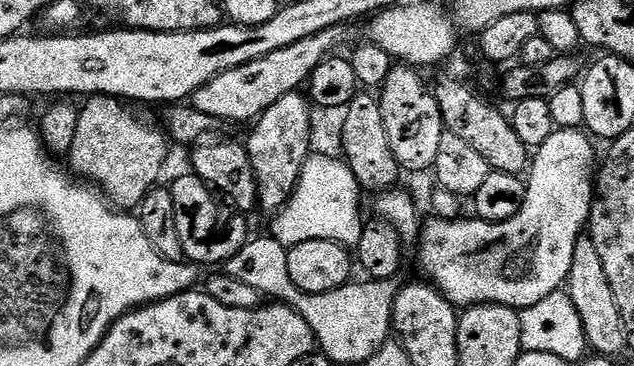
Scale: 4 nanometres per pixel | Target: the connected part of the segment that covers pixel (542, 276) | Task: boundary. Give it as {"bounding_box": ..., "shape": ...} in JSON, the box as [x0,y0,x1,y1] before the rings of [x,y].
{"bounding_box":[420,127,596,310],"shape":[[[561,127],[537,147],[526,180],[526,200],[509,220],[432,218],[425,226],[420,242],[420,264],[433,285],[453,306],[467,308],[490,302],[525,310],[557,293],[567,283],[573,266],[574,248],[591,218],[595,195],[596,152],[591,141],[593,139],[583,129]]]}

